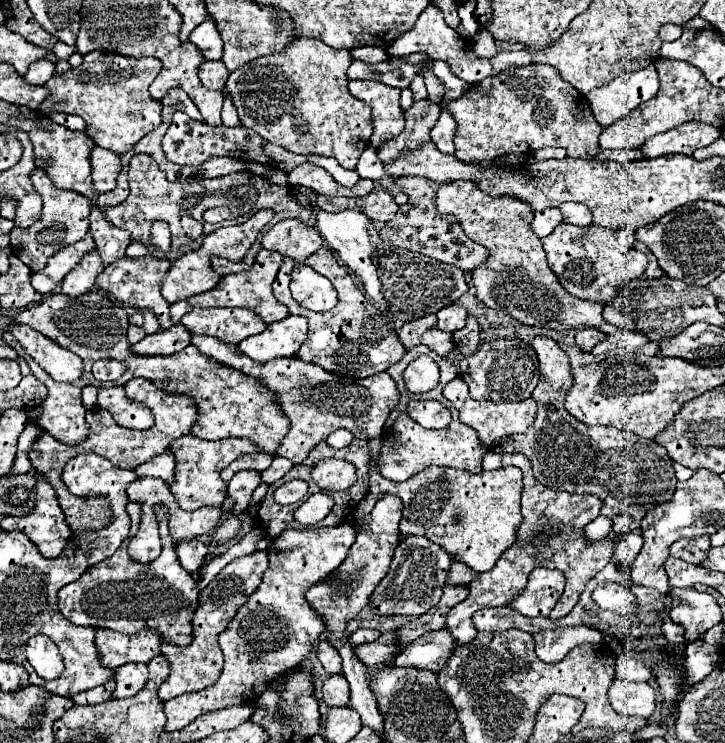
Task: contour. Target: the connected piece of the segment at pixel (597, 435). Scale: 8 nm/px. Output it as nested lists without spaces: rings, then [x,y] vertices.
[[[534,338],[532,348],[540,360],[540,380],[532,392],[532,398],[538,402],[536,420],[528,432],[500,438],[490,448],[504,454],[524,454],[532,462],[534,478],[548,488],[598,496],[604,502],[604,516],[624,514],[636,506],[642,506],[646,512],[668,502],[674,494],[676,476],[672,460],[664,448],[654,440],[640,438],[632,432],[608,426],[588,426],[570,416],[564,408],[566,392],[572,388],[570,360],[566,352],[562,352],[550,338]]]

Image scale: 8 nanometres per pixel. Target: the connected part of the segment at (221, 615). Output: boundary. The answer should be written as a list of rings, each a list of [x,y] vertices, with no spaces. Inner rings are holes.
[[[254,552],[250,556],[236,558],[220,570],[220,574],[206,586],[206,590],[200,592],[198,608],[196,608],[196,614],[192,620],[194,622],[192,646],[180,648],[174,644],[164,644],[160,648],[162,654],[168,658],[170,668],[172,668],[170,678],[158,690],[160,700],[170,700],[170,698],[180,696],[180,694],[204,690],[218,680],[222,664],[224,664],[224,656],[222,656],[220,646],[218,646],[218,636],[230,624],[232,616],[236,616],[236,608],[246,604],[248,596],[260,586],[262,574],[266,568],[268,568],[268,554],[266,552]]]

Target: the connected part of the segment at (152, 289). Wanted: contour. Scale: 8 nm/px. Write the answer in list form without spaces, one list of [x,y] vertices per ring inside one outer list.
[[[144,256],[144,258],[120,258],[114,264],[106,266],[104,272],[100,272],[100,276],[96,278],[96,284],[102,292],[112,294],[118,302],[122,302],[128,308],[150,308],[154,310],[154,314],[158,316],[160,328],[168,330],[172,326],[172,318],[170,318],[170,304],[162,298],[160,294],[160,284],[162,278],[166,276],[166,272],[170,270],[172,262],[170,260],[160,260],[154,256]]]

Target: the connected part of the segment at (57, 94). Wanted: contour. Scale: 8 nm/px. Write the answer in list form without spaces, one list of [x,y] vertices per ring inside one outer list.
[[[94,50],[84,56],[84,62],[78,68],[54,74],[46,82],[52,96],[40,106],[40,110],[82,116],[86,120],[88,136],[98,146],[124,154],[134,148],[140,138],[160,126],[160,102],[152,100],[148,92],[148,86],[154,82],[160,70],[162,62],[156,58],[128,58]]]

